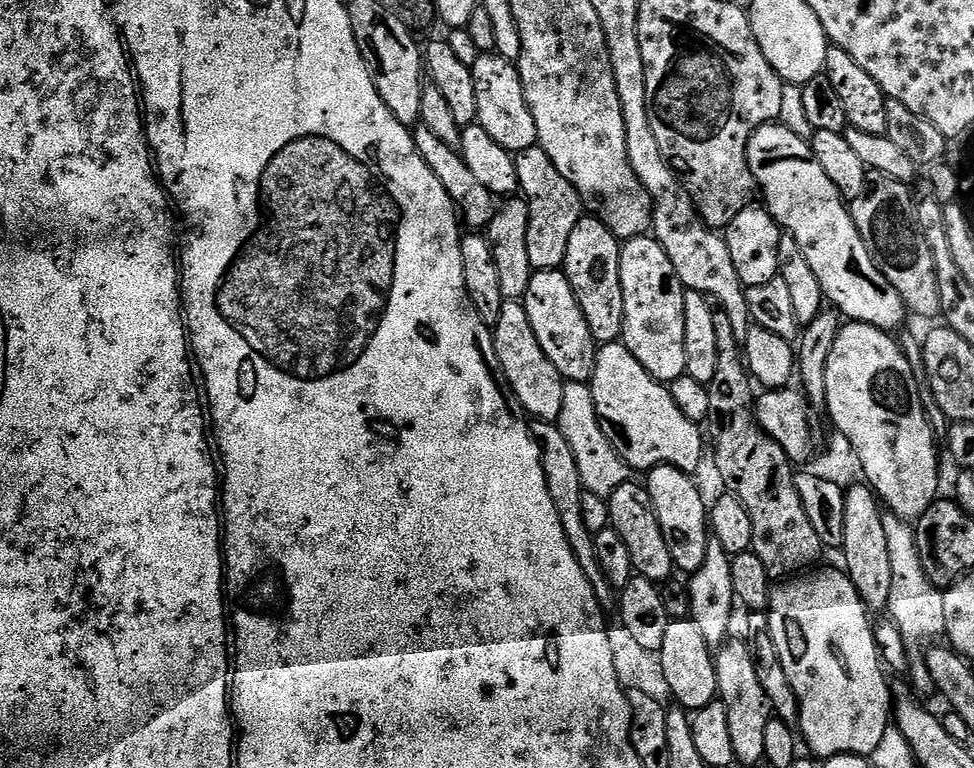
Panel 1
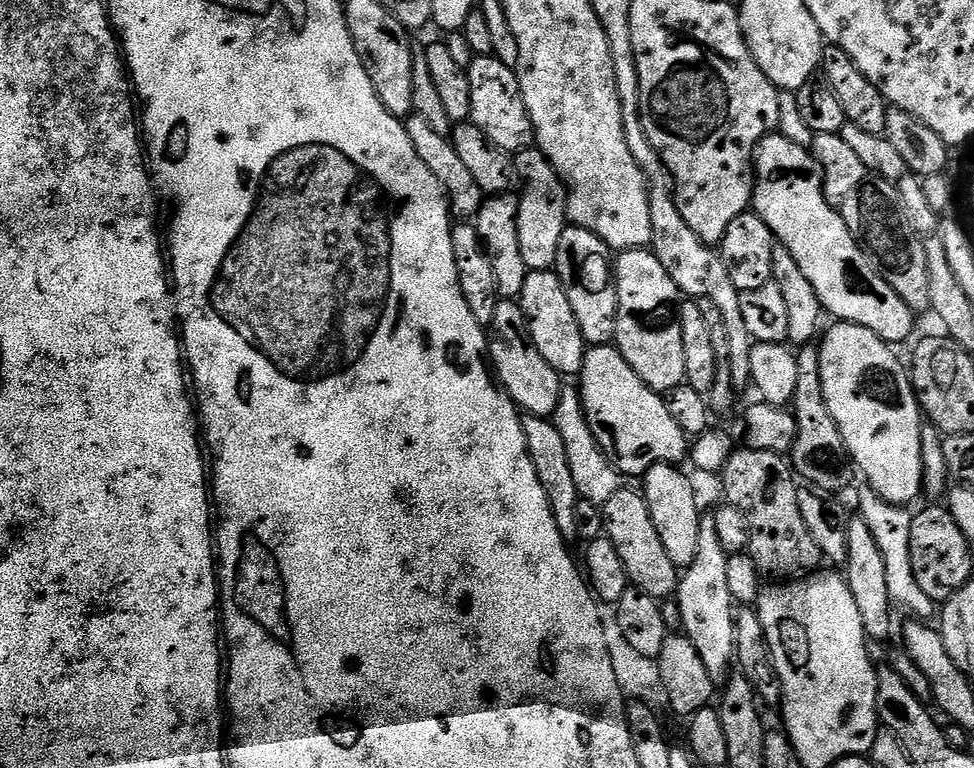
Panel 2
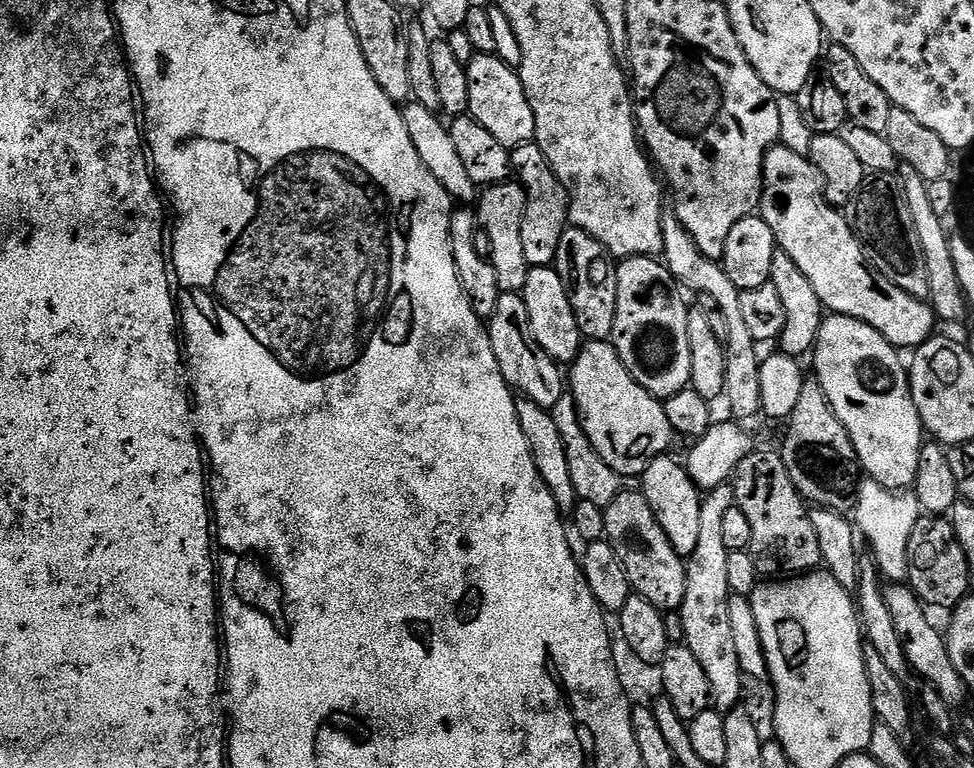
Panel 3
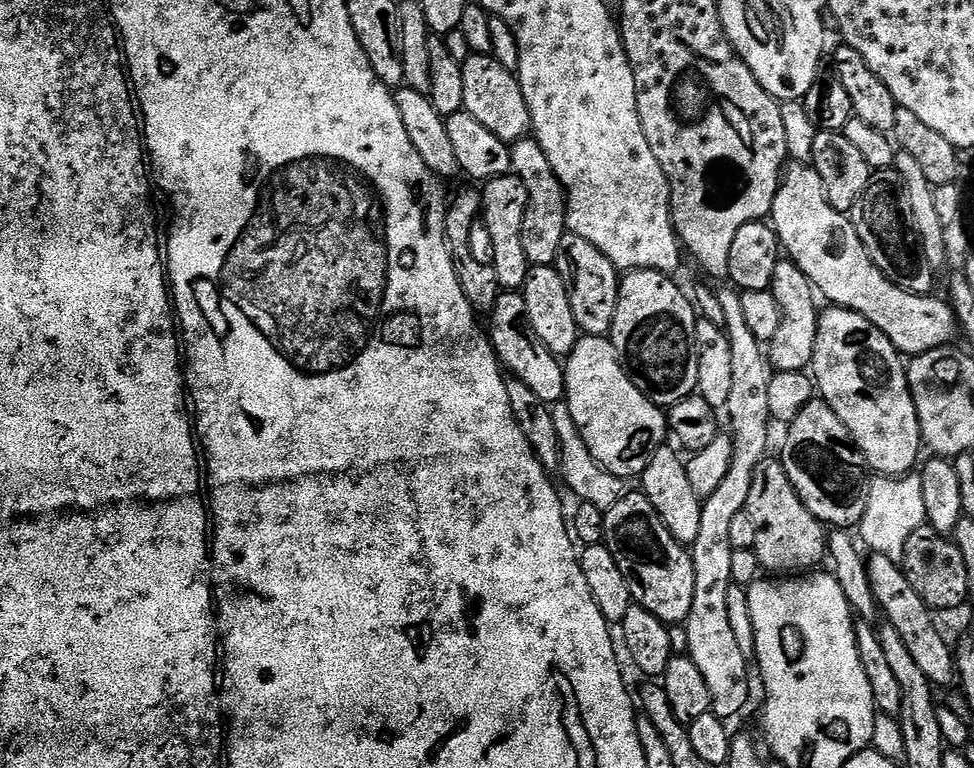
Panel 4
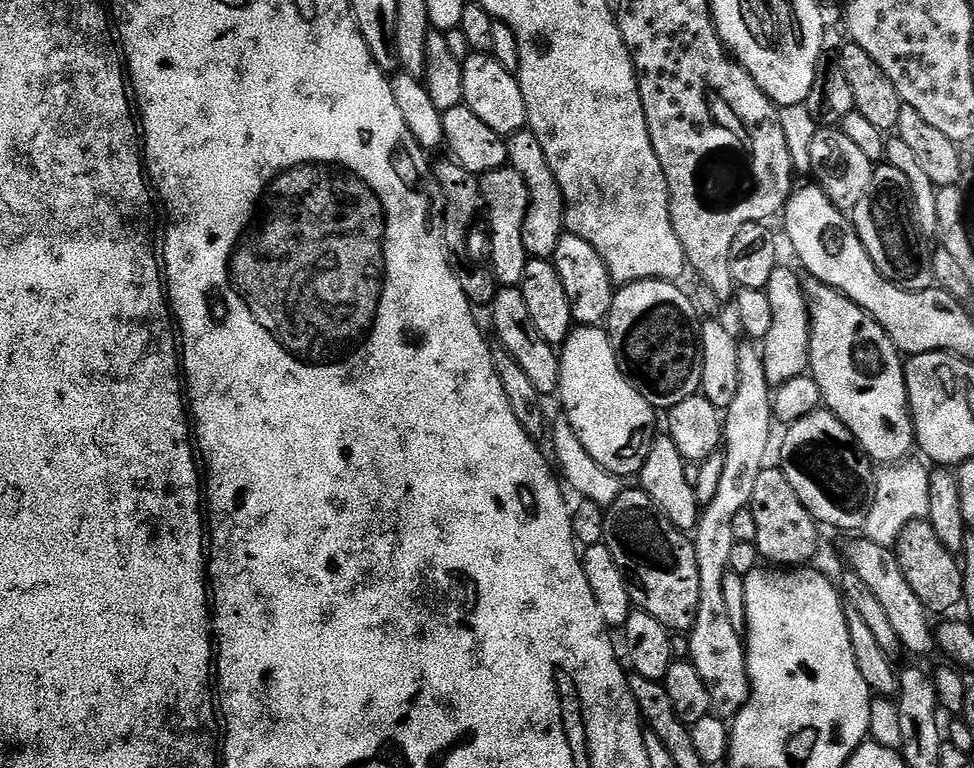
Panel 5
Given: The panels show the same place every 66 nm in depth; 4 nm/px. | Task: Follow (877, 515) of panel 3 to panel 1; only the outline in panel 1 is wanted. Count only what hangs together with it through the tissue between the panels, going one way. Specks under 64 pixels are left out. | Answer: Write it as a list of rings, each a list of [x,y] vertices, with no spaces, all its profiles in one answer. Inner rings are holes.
[[[888,514],[884,516],[884,526],[886,528],[886,542],[890,546],[890,566],[894,570],[894,584],[890,586],[890,602],[888,603],[888,607],[886,609],[887,615],[898,626],[898,630],[904,636],[905,640],[908,641],[909,645],[916,646],[916,644],[924,643],[924,645],[927,645],[929,642],[932,642],[927,642],[927,640],[932,640],[935,638],[935,636],[938,636],[938,638],[944,636],[944,627],[946,626],[946,602],[944,601],[944,592],[941,591],[941,589],[935,588],[935,586],[930,582],[930,578],[926,578],[926,574],[922,570],[922,562],[918,562],[918,550],[916,549],[916,533],[914,531],[913,525],[901,520],[899,516]]]

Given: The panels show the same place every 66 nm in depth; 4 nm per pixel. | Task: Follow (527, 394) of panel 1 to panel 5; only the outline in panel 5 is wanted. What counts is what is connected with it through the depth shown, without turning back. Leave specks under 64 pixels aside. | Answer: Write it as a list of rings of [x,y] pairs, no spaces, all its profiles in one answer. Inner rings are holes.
[[[504,286],[497,291],[490,305],[492,311],[492,328],[500,339],[499,347],[511,354],[514,362],[526,372],[530,380],[540,392],[541,397],[555,393],[560,386],[560,358],[557,349],[547,344],[534,330],[530,310],[526,310],[526,298],[520,293],[519,287]]]

